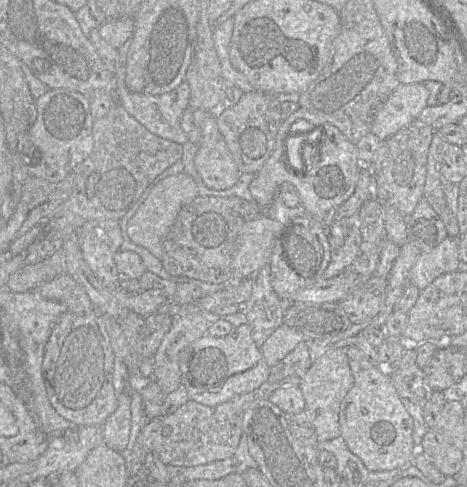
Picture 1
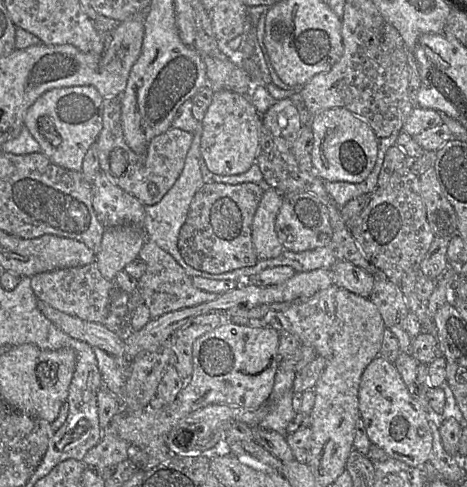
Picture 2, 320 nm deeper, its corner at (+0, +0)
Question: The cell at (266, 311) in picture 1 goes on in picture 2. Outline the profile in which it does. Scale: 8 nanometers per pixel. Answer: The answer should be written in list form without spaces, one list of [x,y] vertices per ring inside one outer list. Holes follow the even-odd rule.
[[[278,368],[270,396],[270,411],[259,423],[260,427],[274,430],[282,435],[288,434],[287,426],[297,413],[293,406],[295,375],[296,371]]]

